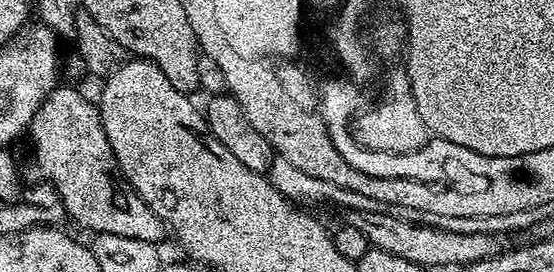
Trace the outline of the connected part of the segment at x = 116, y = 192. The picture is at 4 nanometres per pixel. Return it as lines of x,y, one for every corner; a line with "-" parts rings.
53,88
36,105
26,132
32,135
36,164
44,175
41,177
47,178
59,194
69,221
72,219
89,228
92,234
106,232
127,236
165,231
166,225
156,217
154,210
142,202
133,188
118,179
114,150
110,150
106,130
102,130
100,119
84,117
84,96
78,89

